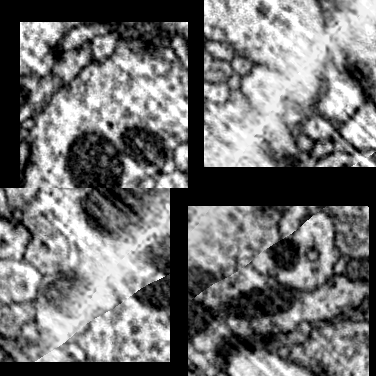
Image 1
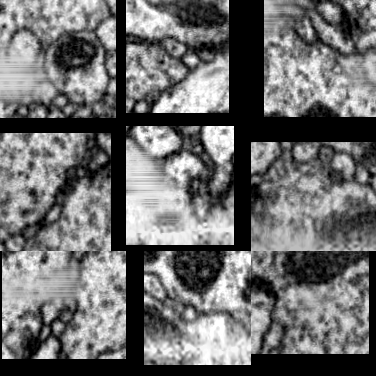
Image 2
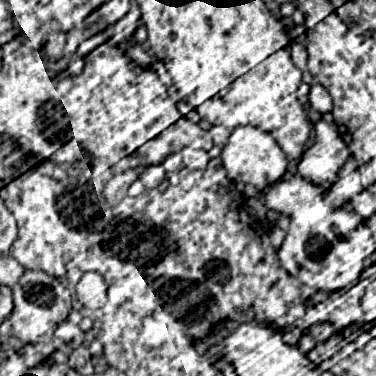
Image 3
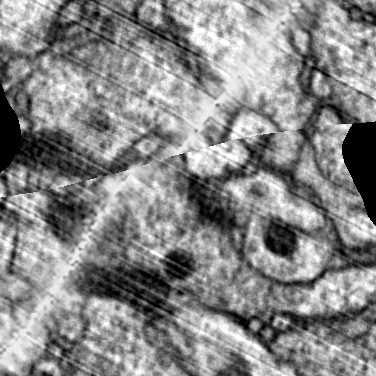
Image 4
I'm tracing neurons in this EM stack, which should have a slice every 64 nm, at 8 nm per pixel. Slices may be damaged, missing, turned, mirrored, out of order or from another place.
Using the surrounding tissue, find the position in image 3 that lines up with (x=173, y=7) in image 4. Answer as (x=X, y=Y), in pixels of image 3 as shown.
(x=153, y=41)

